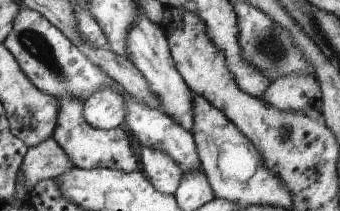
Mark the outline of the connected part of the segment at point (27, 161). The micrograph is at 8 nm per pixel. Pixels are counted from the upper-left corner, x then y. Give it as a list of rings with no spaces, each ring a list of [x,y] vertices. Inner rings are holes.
[[[50,137],[38,146],[28,148],[21,171],[28,180],[28,191],[31,191],[41,180],[57,180],[73,168],[69,154]]]

